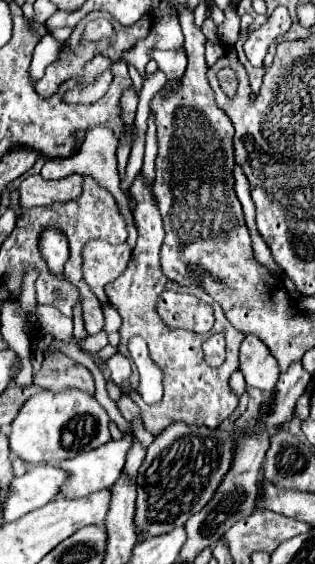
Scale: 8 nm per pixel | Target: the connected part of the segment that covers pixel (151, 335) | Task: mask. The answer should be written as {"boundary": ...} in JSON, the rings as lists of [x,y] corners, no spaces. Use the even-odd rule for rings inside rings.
{"boundary":[[[138,175],[138,179],[134,181],[130,191],[136,199],[134,221],[136,221],[136,227],[138,227],[138,243],[136,243],[136,249],[130,257],[128,269],[124,271],[122,277],[118,277],[112,285],[108,285],[106,295],[108,295],[108,301],[116,307],[116,311],[122,317],[122,327],[118,331],[120,333],[118,353],[128,357],[130,337],[140,335],[148,343],[148,351],[150,351],[152,361],[164,373],[164,379],[162,379],[164,397],[158,405],[144,403],[138,393],[130,395],[130,397],[140,407],[144,427],[152,435],[166,429],[166,425],[170,425],[172,421],[184,421],[188,425],[204,425],[204,427],[216,429],[238,405],[238,397],[232,393],[228,381],[230,381],[230,375],[234,371],[238,371],[238,365],[240,365],[238,351],[240,351],[240,343],[242,343],[244,335],[240,331],[232,329],[230,321],[224,317],[220,305],[212,297],[202,297],[206,303],[212,305],[214,317],[216,317],[216,323],[214,323],[210,333],[198,335],[198,333],[192,333],[192,331],[186,331],[186,329],[164,329],[164,323],[156,315],[158,295],[162,291],[180,289],[180,287],[177,287],[177,284],[172,283],[169,279],[164,279],[164,273],[160,269],[160,245],[164,241],[164,229],[162,229],[160,211],[156,209],[152,187],[144,185],[142,175]],[[214,333],[224,333],[226,339],[228,339],[228,357],[218,369],[208,367],[204,363],[204,357],[202,357],[202,343],[208,339],[208,335],[214,335]]]}

